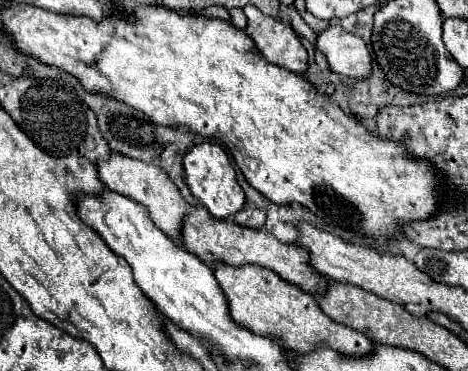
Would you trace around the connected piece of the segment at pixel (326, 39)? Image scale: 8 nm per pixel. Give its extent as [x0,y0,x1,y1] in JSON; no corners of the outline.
[317,24,373,80]

